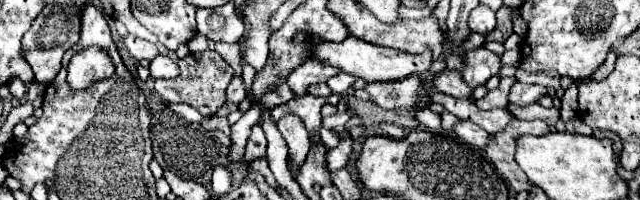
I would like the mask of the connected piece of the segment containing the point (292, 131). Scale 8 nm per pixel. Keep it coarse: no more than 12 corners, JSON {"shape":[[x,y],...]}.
{"shape":[[284,115],[278,129],[292,161],[290,171],[302,167],[310,151],[310,135],[298,115]]}

